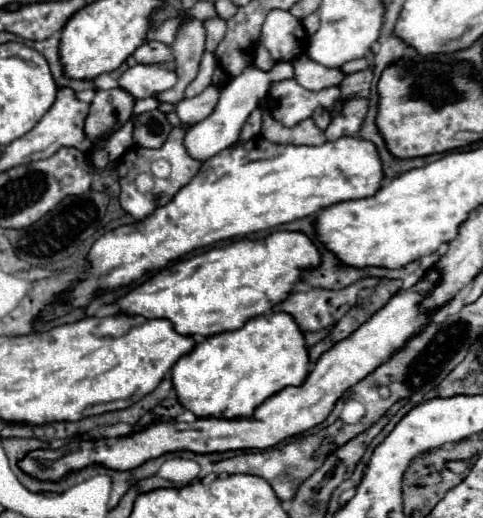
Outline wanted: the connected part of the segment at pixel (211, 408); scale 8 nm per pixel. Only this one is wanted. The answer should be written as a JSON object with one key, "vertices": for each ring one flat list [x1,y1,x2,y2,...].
{"vertices":[[286,312,262,314,242,328,210,336,172,368,172,384,182,406,198,418,252,418,254,410,286,386,300,386,308,376,308,350,294,318]]}

